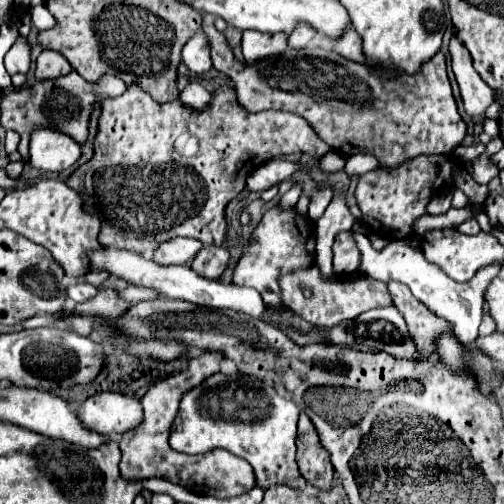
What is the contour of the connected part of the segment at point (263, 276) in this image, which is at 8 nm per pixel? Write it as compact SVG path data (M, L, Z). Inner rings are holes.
M276 204L276 206L272 206L272 208L264 214L264 218L260 220L260 224L258 224L256 230L252 232L250 240L244 244L242 256L240 256L240 260L236 262L234 272L232 272L232 284L236 284L236 286L250 286L250 288L258 290L260 296L262 296L262 300L264 300L264 304L266 304L268 308L272 308L274 312L290 312L290 314L294 314L290 308L286 308L286 306L282 304L280 276L290 274L290 272L294 272L294 270L310 268L310 266L314 264L314 260L316 260L316 224L314 224L314 220L310 220L308 216L298 214L296 206L292 206L292 208L280 208L280 204Z

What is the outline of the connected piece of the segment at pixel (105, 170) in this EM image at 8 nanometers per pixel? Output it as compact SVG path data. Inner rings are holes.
M138 84L128 86L122 96L104 98L100 102L100 108L102 112L98 118L98 134L94 136L94 156L84 166L76 168L66 178L66 184L72 190L80 192L80 196L94 198L92 202L84 204L84 210L102 218L98 240L100 244L104 244L104 248L122 246L126 250L142 254L154 252L160 244L176 236L192 236L208 246L222 246L226 234L224 208L232 198L236 198L244 190L246 178L250 174L254 174L262 164L276 156L310 154L314 158L320 158L330 152L330 146L326 146L326 142L316 136L316 132L304 118L278 110L264 110L260 112L260 116L244 112L244 108L236 102L235 91L227 86L220 86L212 94L208 110L196 110L192 106L182 104L180 100L158 104ZM184 132L190 132L200 142L200 150L194 158L184 158L182 154L174 152L174 140ZM148 174L152 174L152 184L140 182Z

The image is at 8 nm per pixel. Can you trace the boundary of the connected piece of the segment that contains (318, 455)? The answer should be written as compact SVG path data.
M300 414L300 420L298 420L296 446L298 446L296 462L298 462L300 474L306 478L306 482L316 486L318 490L328 490L332 486L334 468L328 452L322 448L318 440L318 432L314 424L306 414Z

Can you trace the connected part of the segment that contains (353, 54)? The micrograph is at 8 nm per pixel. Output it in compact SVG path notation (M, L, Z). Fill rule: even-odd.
M348 26L348 30L344 34L340 34L340 36L342 38L334 40L334 50L340 52L348 60L362 62L364 60L364 54L362 54L362 38L356 34L356 30L352 26Z

